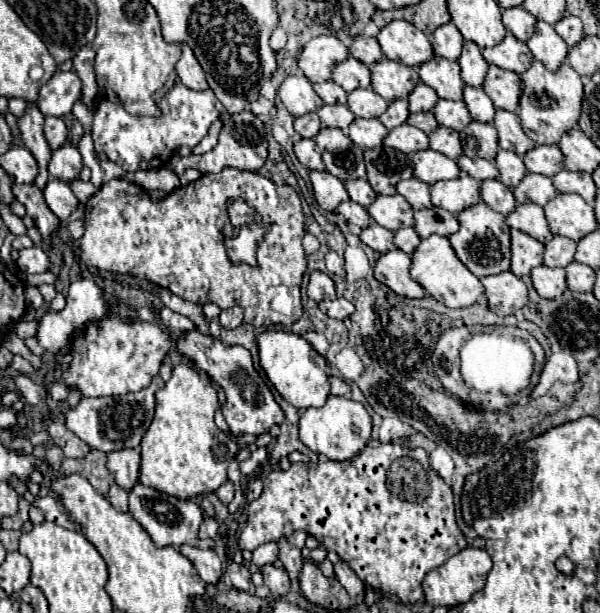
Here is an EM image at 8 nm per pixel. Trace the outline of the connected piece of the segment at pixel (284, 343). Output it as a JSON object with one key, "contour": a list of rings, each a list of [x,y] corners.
{"contour":[[[266,329],[256,337],[258,343],[258,355],[260,355],[260,367],[264,369],[268,381],[274,385],[274,389],[296,409],[306,407],[322,407],[326,397],[330,395],[328,385],[328,373],[326,373],[326,359],[318,355],[306,339],[300,335],[288,333],[288,331],[276,331]]]}

